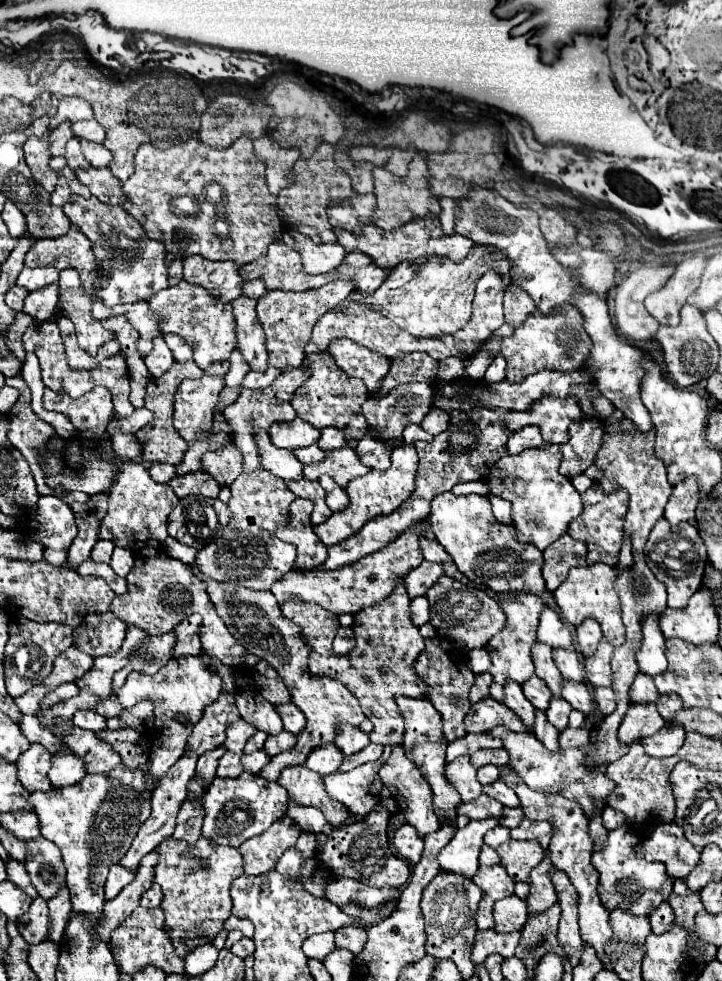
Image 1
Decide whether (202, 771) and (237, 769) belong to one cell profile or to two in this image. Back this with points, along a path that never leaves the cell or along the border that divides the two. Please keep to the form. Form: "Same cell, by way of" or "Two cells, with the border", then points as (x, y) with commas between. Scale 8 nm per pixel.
Two cells, with the border (216, 776), (216, 770), (218, 767), (219, 759), (223, 755), (225, 755), (225, 753), (227, 753), (228, 750)

